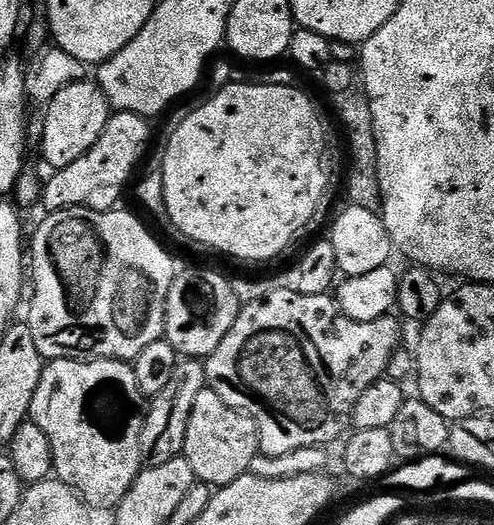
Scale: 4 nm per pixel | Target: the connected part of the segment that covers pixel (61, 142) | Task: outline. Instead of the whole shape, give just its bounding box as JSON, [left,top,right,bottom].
[39,79,113,171]

